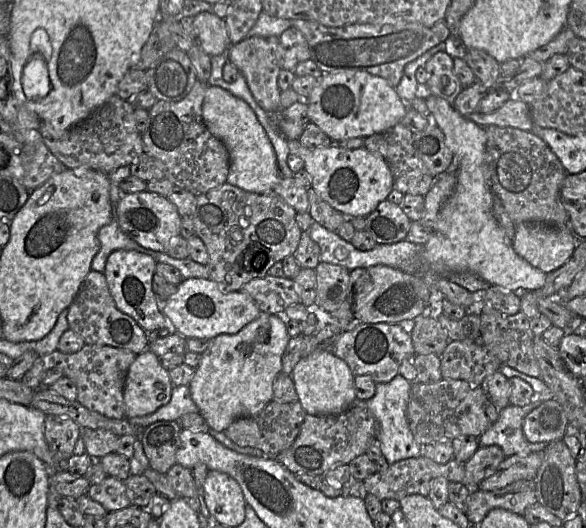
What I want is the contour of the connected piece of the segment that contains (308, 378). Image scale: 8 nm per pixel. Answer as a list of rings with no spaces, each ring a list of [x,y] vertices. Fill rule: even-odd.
[[[317,350],[303,357],[290,374],[298,401],[309,415],[337,415],[357,401],[354,374],[348,365],[328,350]]]

